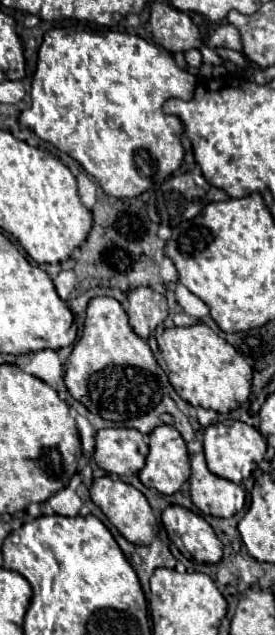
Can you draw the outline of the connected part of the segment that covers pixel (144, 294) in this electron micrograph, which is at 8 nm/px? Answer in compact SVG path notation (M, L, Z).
M137 287L129 291L127 301L129 301L129 307L127 307L129 323L141 339L147 339L149 333L155 331L155 327L163 323L167 317L165 295L153 291L151 287Z

